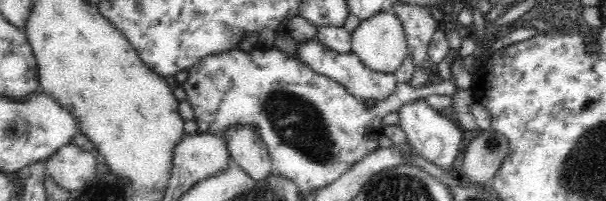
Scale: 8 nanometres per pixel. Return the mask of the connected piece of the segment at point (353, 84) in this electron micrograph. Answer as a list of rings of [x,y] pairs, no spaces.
[[[304,40],[298,43],[298,58],[312,71],[319,75],[325,75],[333,79],[336,83],[347,89],[357,100],[363,100],[365,103],[383,103],[395,91],[397,91],[398,80],[396,76],[388,73],[375,72],[368,69],[355,54],[339,54],[328,50],[318,40]]]

